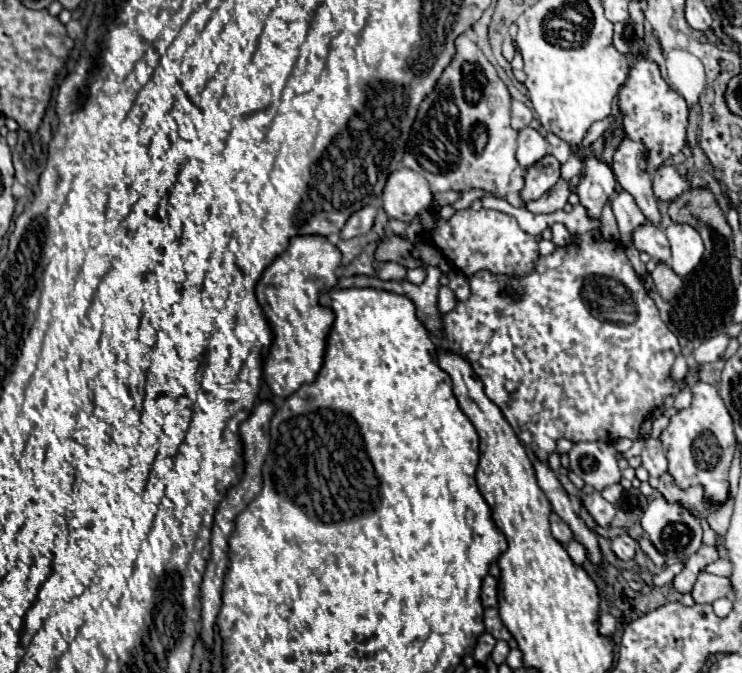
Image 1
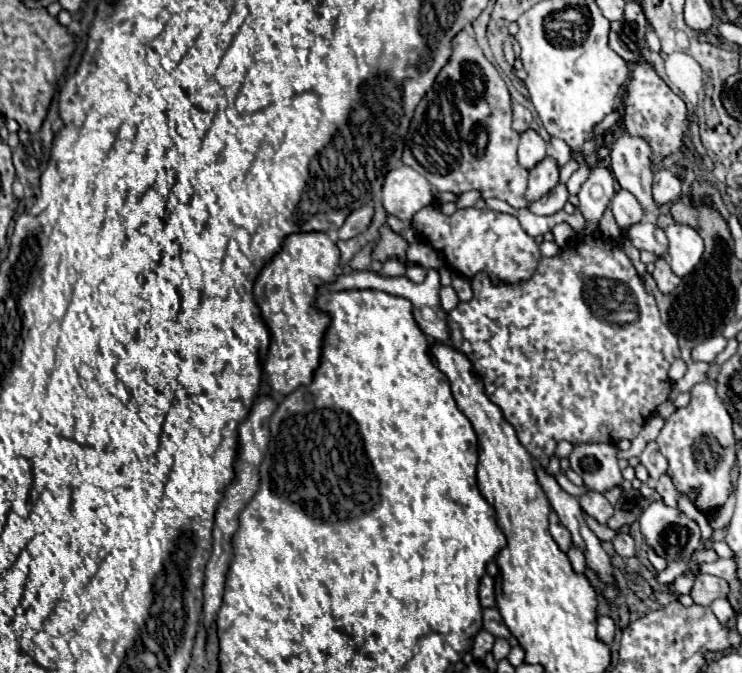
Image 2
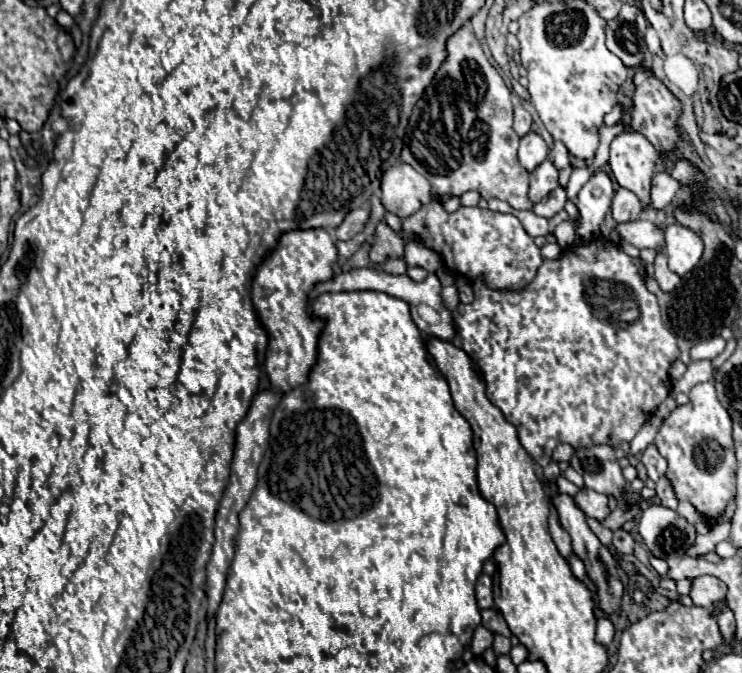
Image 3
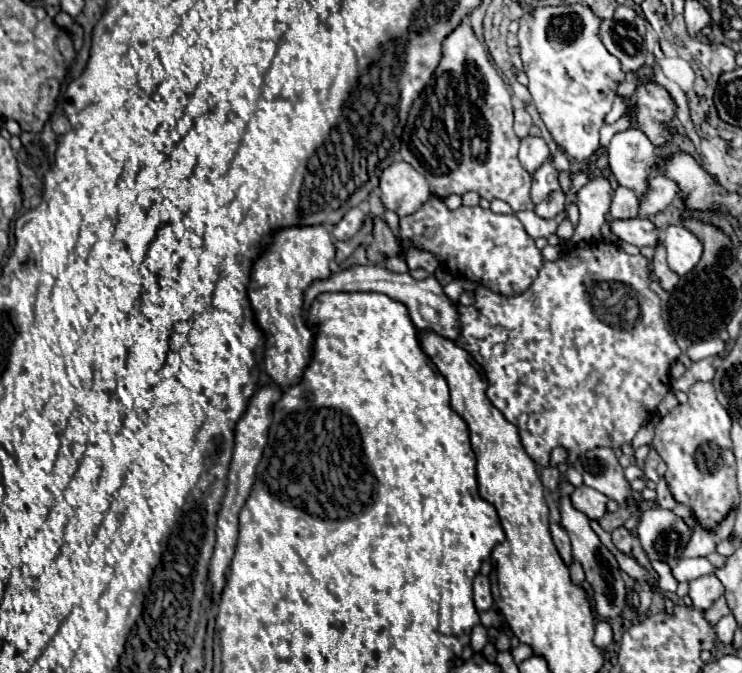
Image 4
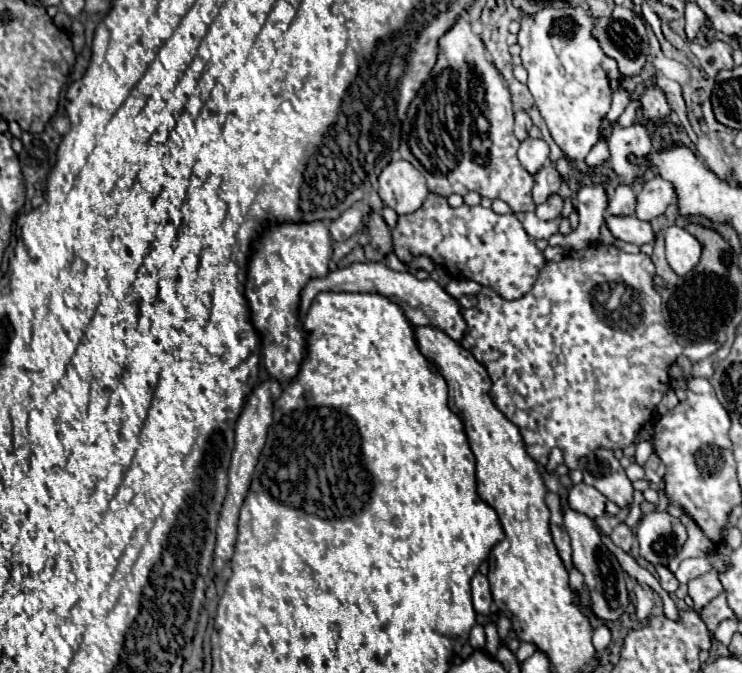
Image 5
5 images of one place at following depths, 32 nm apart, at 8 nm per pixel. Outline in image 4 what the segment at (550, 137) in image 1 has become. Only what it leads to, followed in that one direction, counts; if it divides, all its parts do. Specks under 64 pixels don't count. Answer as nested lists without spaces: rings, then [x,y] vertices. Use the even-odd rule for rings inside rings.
[[[558,146],[556,154],[552,156],[552,164],[556,170],[570,170],[570,160],[568,160],[568,154],[564,152],[564,148]]]

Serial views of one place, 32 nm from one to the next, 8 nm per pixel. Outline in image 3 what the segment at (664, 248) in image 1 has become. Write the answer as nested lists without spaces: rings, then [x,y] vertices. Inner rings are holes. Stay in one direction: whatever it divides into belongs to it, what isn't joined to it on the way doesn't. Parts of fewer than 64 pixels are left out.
[[[636,220],[636,222],[628,222],[628,224],[618,224],[618,234],[622,240],[634,244],[636,248],[650,248],[656,252],[664,250],[664,232],[648,222],[648,220]]]

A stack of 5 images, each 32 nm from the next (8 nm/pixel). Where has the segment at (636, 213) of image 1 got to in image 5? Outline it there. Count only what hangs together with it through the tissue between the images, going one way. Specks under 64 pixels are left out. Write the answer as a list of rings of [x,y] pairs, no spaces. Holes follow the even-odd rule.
[[[618,186],[610,194],[608,212],[612,216],[634,216],[636,212],[636,194],[630,186]]]

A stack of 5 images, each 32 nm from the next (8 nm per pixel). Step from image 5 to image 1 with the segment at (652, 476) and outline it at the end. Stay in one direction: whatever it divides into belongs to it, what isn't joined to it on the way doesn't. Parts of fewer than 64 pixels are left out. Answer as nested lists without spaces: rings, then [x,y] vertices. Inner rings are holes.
[[[648,438],[646,440],[640,458],[642,458],[642,466],[650,472],[650,476],[658,478],[668,468],[668,460],[664,456],[664,450],[660,448],[660,440],[658,438]]]

